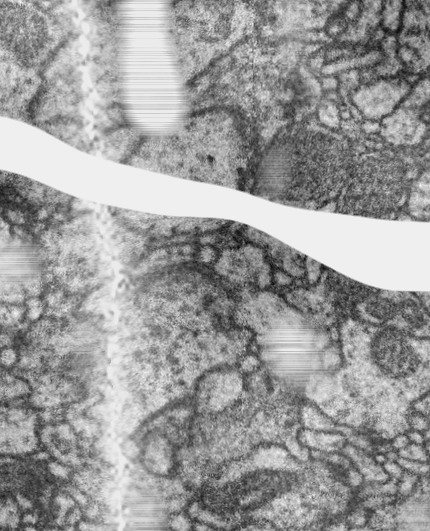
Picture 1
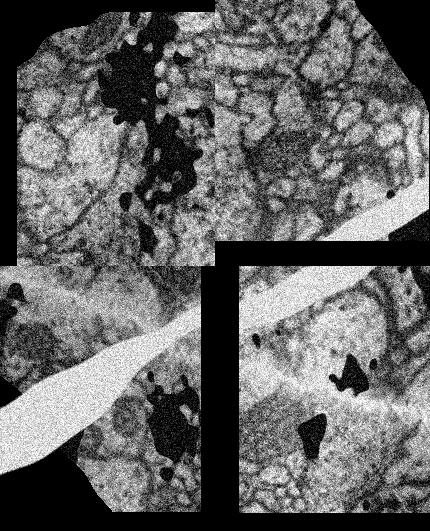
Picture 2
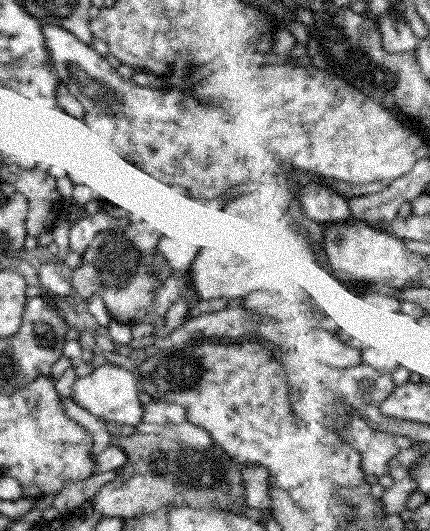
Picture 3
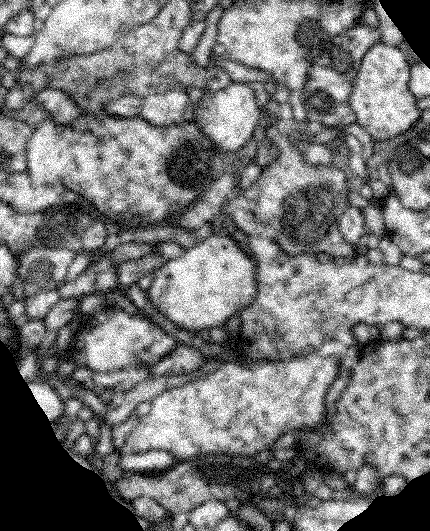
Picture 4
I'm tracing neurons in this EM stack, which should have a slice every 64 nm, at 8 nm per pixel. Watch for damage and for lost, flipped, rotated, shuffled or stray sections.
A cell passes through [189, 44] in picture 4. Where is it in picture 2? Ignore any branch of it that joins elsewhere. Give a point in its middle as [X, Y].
[54, 261]

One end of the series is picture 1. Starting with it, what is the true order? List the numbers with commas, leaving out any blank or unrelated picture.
1, 2, 4, 3

